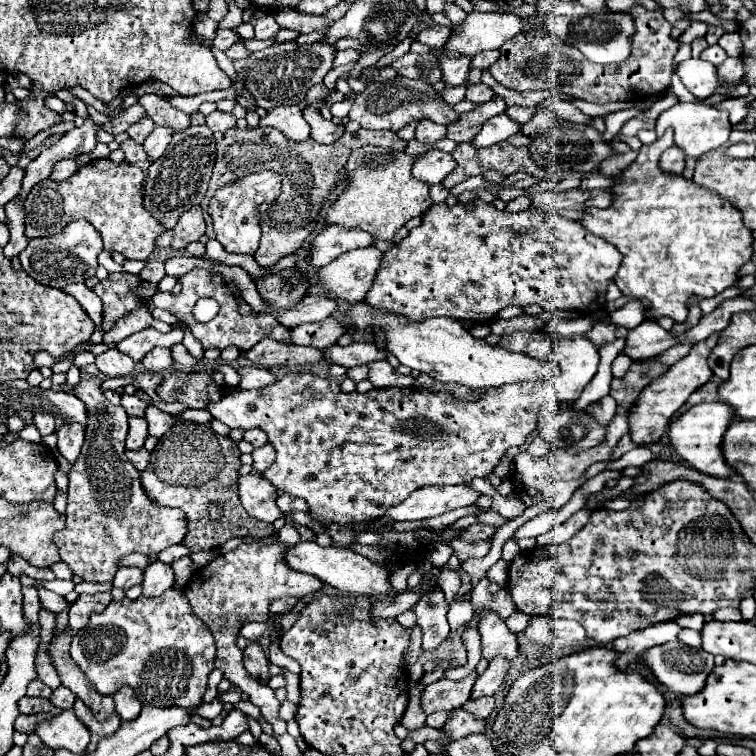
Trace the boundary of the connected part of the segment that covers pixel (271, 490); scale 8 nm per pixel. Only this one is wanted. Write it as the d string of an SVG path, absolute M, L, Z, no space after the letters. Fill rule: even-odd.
M247 474L239 478L239 498L245 512L255 520L275 522L283 516L283 512L275 504L275 486L257 474Z

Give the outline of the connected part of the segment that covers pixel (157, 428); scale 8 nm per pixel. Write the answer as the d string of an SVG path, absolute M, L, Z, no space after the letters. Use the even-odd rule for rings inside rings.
M147 406L145 420L149 424L149 436L155 436L155 438L161 438L175 424L175 418L171 414L161 412L155 406Z

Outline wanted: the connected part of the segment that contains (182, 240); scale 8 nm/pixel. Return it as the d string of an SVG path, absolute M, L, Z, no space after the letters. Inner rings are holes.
M193 208L191 212L183 212L177 226L173 228L173 250L183 250L189 242L199 240L205 234L205 220L201 214L201 208Z

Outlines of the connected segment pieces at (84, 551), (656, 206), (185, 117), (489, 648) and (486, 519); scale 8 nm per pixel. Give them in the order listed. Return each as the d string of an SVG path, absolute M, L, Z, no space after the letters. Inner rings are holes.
M81 372L81 380L75 384L73 394L87 406L87 428L85 444L77 462L71 466L67 478L67 522L65 528L55 534L55 546L61 560L71 568L73 574L81 576L85 582L111 582L117 572L117 560L131 552L159 554L161 550L181 544L187 534L187 516L179 508L165 508L153 502L143 486L137 468L125 456L125 436L127 436L127 412L121 406L111 404L101 390L101 380L91 374Z
M668 129L653 144L643 144L635 162L619 174L621 184L611 190L619 194L611 208L587 208L583 224L597 236L611 242L621 254L623 262L615 276L619 290L627 296L647 298L651 302L649 318L657 320L669 316L675 322L685 322L691 296L711 298L721 294L739 282L739 270L753 256L753 232L745 228L741 210L729 200L723 200L717 192L705 190L687 178L671 178L659 170L659 156L663 150L674 146L673 130Z
M150 93L139 97L139 104L147 110L147 114L157 126L171 126L173 132L181 132L183 128L191 126L189 114L171 106L167 100L163 100L156 94Z
M483 612L483 618L479 622L479 634L485 660L493 660L499 654L507 658L515 658L519 654L516 634L505 626L505 622L495 612Z
M493 510L479 512L479 514L477 514L477 518L479 518L479 522L489 524L489 526L495 526L495 528L499 528L499 526L503 526L503 524L507 522L503 516L499 516L499 514L497 514L497 512L493 512Z

